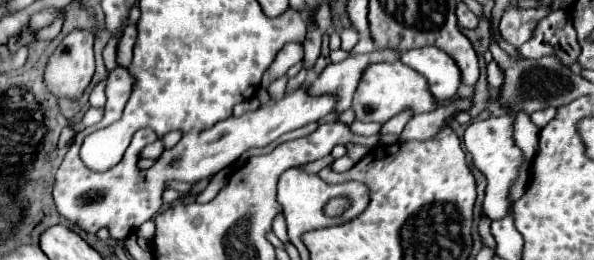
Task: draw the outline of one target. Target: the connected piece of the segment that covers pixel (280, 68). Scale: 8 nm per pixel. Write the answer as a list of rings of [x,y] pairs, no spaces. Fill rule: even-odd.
[[[286,44],[282,50],[278,50],[274,62],[270,64],[270,68],[266,70],[264,78],[262,78],[262,88],[268,88],[276,78],[284,76],[288,72],[290,66],[294,66],[296,62],[300,62],[304,58],[304,48],[302,44]]]

